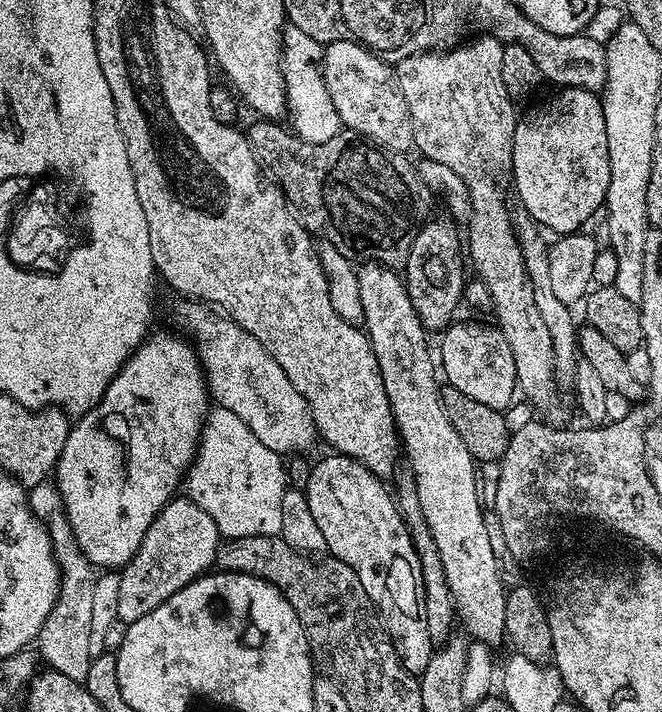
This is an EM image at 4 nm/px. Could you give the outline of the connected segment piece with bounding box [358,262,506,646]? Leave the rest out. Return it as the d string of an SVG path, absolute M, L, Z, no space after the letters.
M364 262L358 268L358 291L362 294L363 331L368 333L368 340L374 350L374 358L378 358L378 366L382 374L382 386L386 390L386 398L392 407L392 418L395 431L402 441L402 452L408 455L412 481L418 490L418 502L422 505L422 514L426 517L426 526L430 526L430 534L434 534L434 546L438 546L438 554L442 558L442 570L446 570L446 582L452 595L455 615L464 623L466 631L472 635L473 641L496 646L499 640L505 639L506 626L506 587L500 580L498 564L483 521L485 509L480 508L480 496L476 493L477 461L472 459L470 450L458 438L458 430L450 426L450 418L446 418L446 410L440 401L441 381L438 368L434 363L434 352L428 349L429 333L424 331L422 322L410 302L410 294L406 290L401 273L388 268L387 263Z

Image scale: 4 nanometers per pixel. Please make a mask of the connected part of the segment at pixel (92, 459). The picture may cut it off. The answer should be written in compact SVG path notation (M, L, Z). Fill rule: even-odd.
M153 331L133 352L132 357L121 366L120 373L112 379L98 403L88 412L83 413L77 419L80 420L77 424L75 421L69 427L66 446L62 446L62 454L54 469L54 479L62 496L62 502L66 506L66 518L70 522L70 530L74 530L74 538L78 538L78 546L82 546L86 558L97 569L120 570L130 562L130 558L134 558L138 546L142 546L142 538L146 538L146 530L150 530L150 522L154 522L154 518L168 505L168 501L177 495L186 470L191 468L196 458L196 450L200 447L200 433L204 430L204 422L210 411L208 386L204 383L204 370L200 366L199 358L196 357L195 347L183 335L175 331L172 331L173 333L155 332Z

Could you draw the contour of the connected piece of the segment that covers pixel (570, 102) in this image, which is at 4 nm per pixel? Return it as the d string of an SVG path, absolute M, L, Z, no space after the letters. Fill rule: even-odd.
M560 88L557 96L549 98L545 104L532 108L528 113L521 115L516 121L514 130L514 150L512 151L512 175L511 183L516 183L516 196L520 199L519 207L527 212L541 229L556 232L555 234L576 234L592 215L598 213L604 207L604 199L610 186L610 158L606 146L606 118L604 117L604 106L601 97L594 92L587 92L585 88Z

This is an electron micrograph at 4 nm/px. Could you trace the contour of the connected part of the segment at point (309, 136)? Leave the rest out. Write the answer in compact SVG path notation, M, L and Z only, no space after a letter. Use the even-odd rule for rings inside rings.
M288 26L282 33L282 75L284 93L288 95L288 108L293 120L290 128L301 140L317 144L327 142L342 130L338 110L334 110L334 102L330 102L330 90L326 90L326 82L322 74L324 61L324 45L319 44L310 34L302 34L302 30Z

